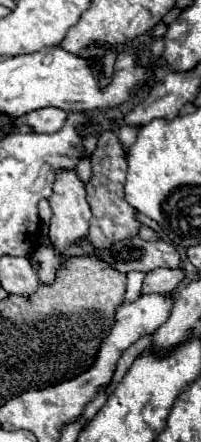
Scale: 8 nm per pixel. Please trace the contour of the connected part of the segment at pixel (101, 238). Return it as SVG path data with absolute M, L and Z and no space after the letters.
M103 131L97 141L97 149L91 155L91 181L85 185L87 201L93 211L91 227L89 227L89 241L97 251L109 249L109 245L117 241L125 241L129 237L135 237L139 233L141 221L137 219L137 211L125 201L123 185L125 185L125 173L127 173L127 153L119 141L119 137L113 131Z

